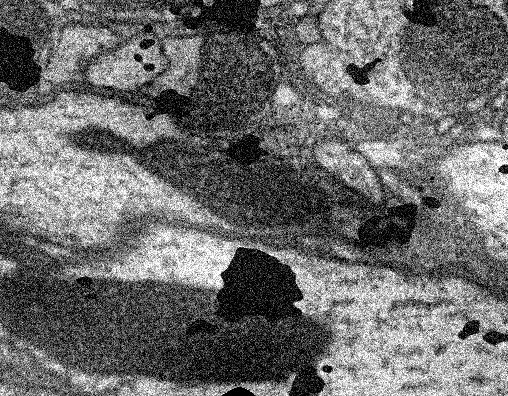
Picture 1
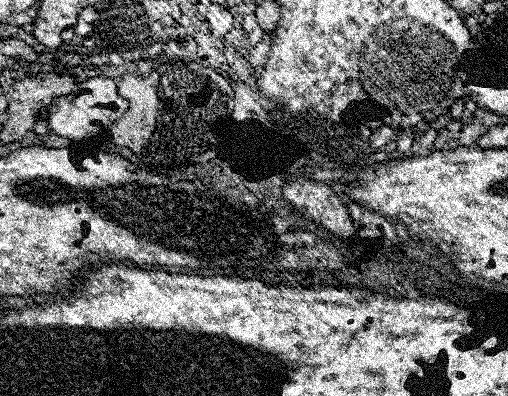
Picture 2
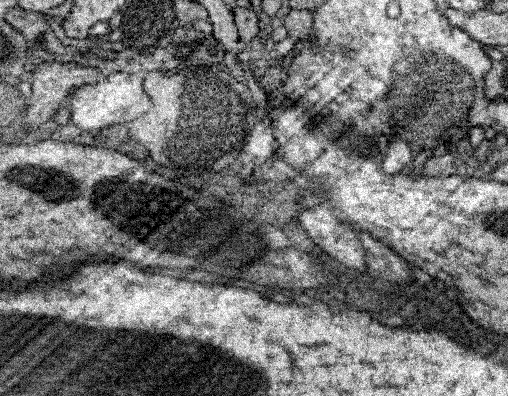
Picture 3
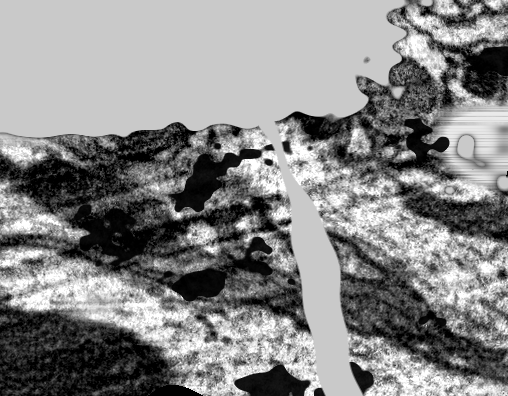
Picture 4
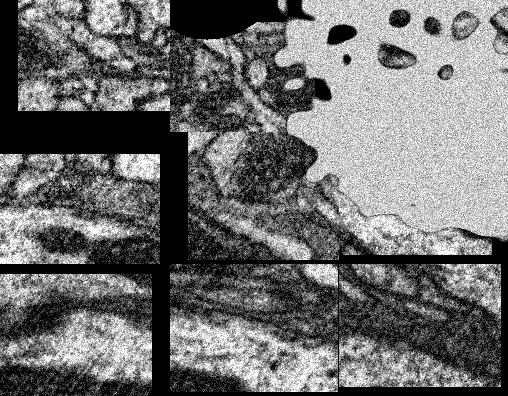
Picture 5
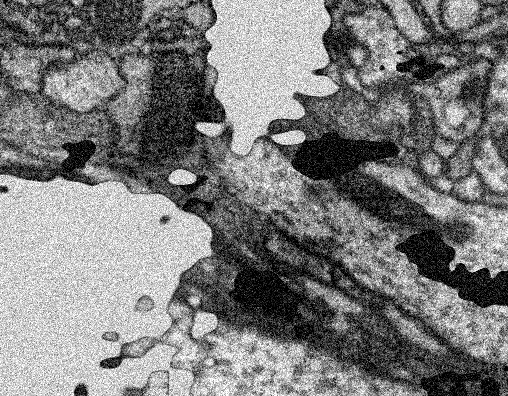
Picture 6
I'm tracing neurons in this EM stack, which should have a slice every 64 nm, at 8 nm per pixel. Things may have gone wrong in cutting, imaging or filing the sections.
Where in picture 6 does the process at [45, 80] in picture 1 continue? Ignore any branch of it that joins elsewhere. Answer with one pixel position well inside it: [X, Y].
[25, 64]

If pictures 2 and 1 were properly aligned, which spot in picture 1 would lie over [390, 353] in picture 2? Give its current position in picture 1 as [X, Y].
[411, 333]

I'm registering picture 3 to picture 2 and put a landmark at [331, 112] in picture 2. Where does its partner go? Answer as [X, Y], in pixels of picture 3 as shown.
[350, 132]

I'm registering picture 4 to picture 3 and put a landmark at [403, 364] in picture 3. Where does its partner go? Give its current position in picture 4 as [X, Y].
[360, 359]

